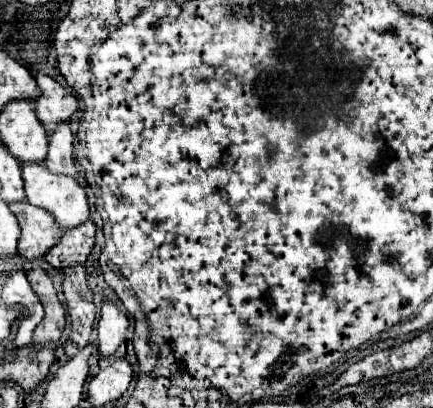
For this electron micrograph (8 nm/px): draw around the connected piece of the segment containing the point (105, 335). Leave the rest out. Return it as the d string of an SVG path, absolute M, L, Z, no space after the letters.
M105 303L101 309L101 319L97 325L99 333L99 355L101 357L111 357L119 345L125 341L125 331L129 327L127 315L119 311L117 305Z

